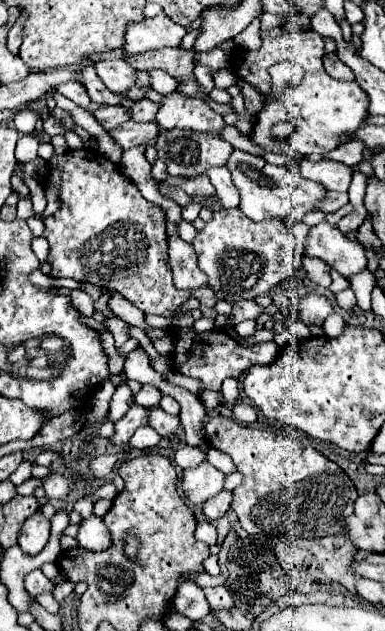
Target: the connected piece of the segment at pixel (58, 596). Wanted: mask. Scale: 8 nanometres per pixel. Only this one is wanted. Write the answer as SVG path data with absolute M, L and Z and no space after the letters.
M72 581L58 583L58 585L56 585L56 591L54 591L54 599L56 599L58 603L62 603L72 591L74 591L74 583L72 583Z

